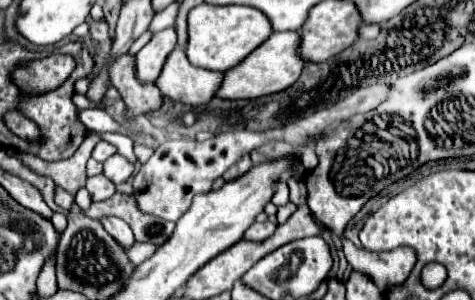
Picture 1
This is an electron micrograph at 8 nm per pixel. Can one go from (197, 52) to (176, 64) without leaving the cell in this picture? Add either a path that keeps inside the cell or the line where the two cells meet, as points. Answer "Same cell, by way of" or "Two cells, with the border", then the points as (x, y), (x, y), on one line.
Two cells, with the border (185, 50), (187, 59), (192, 66), (223, 73)

